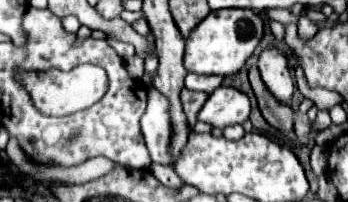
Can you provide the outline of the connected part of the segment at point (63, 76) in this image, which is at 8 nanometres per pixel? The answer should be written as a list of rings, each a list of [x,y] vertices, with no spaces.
[[[76,65],[70,71],[60,71],[60,69],[48,69],[48,71],[17,71],[16,78],[30,95],[32,103],[40,113],[52,115],[52,117],[62,117],[76,113],[80,109],[88,109],[100,97],[106,93],[106,71],[98,65]]]

